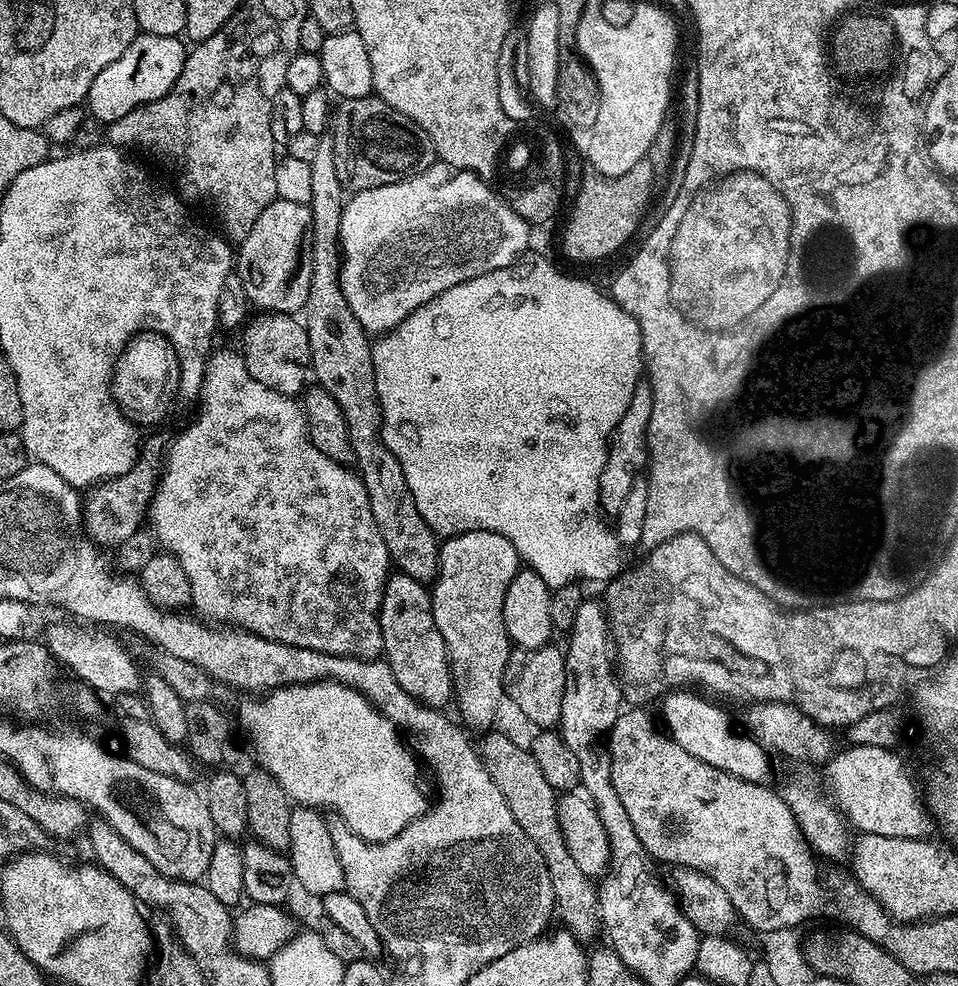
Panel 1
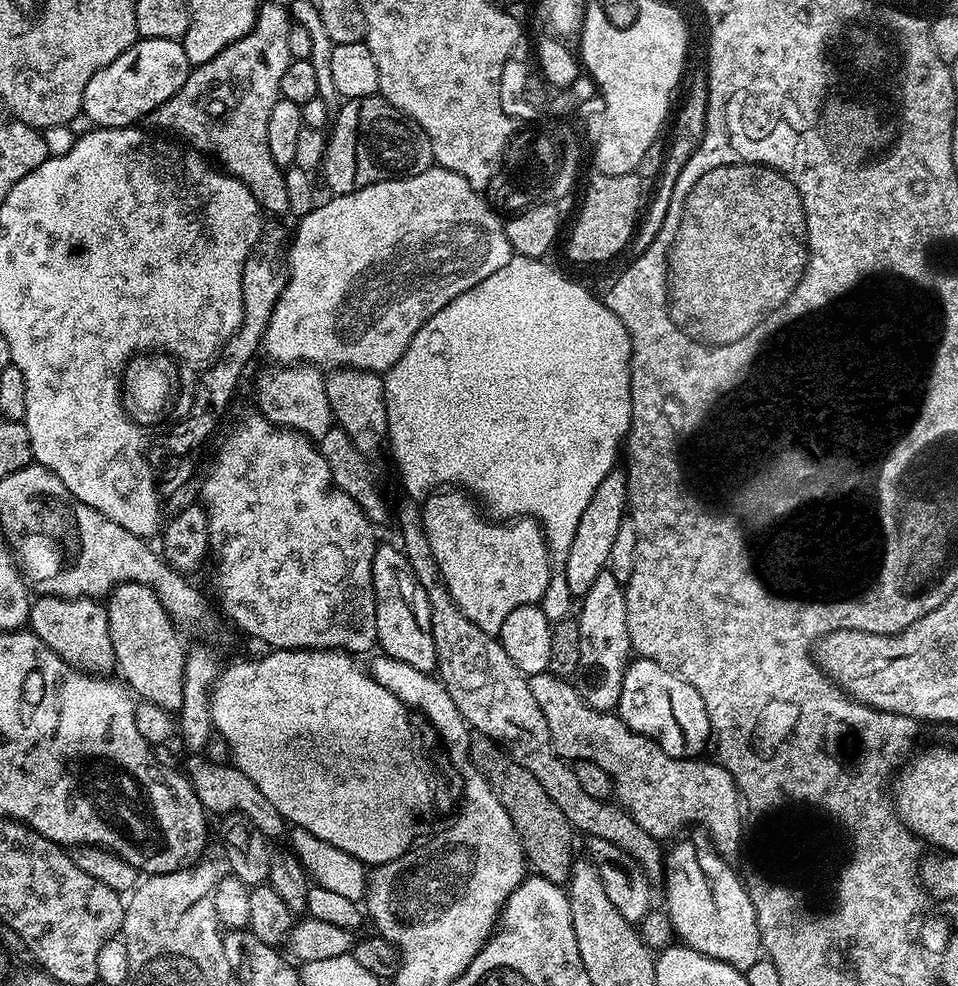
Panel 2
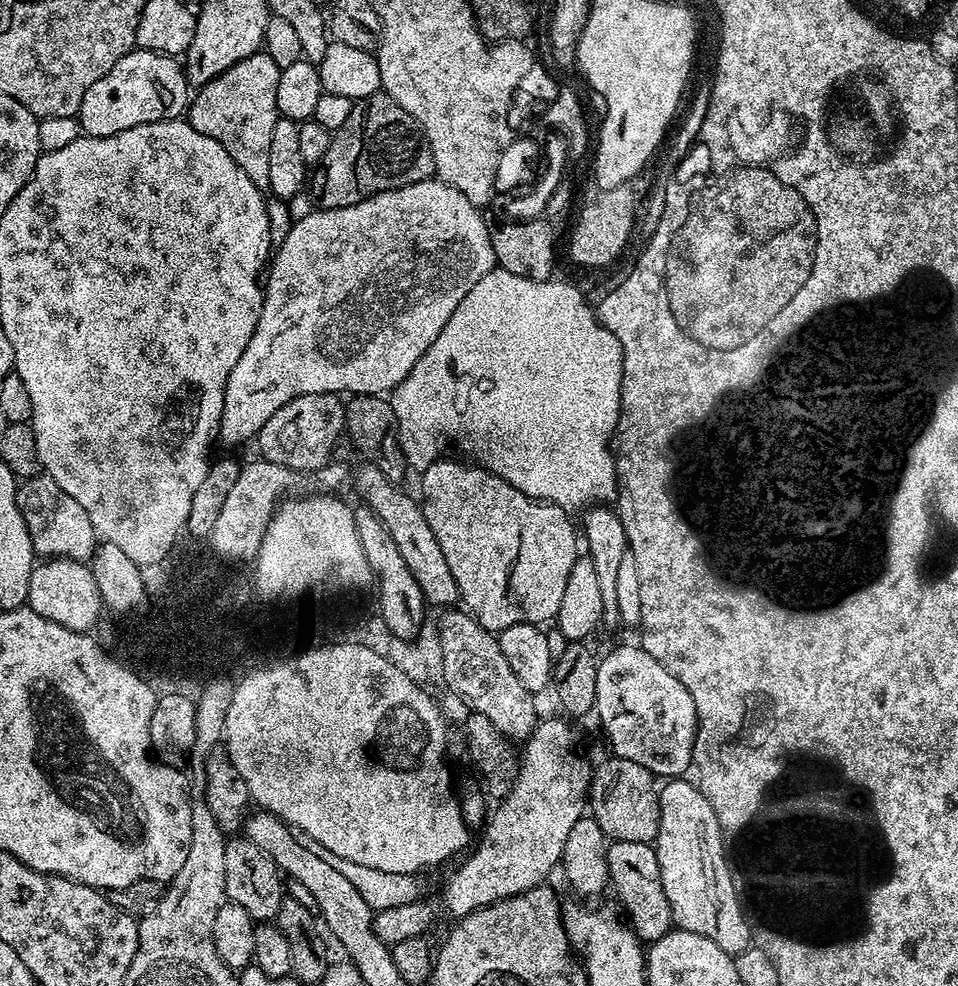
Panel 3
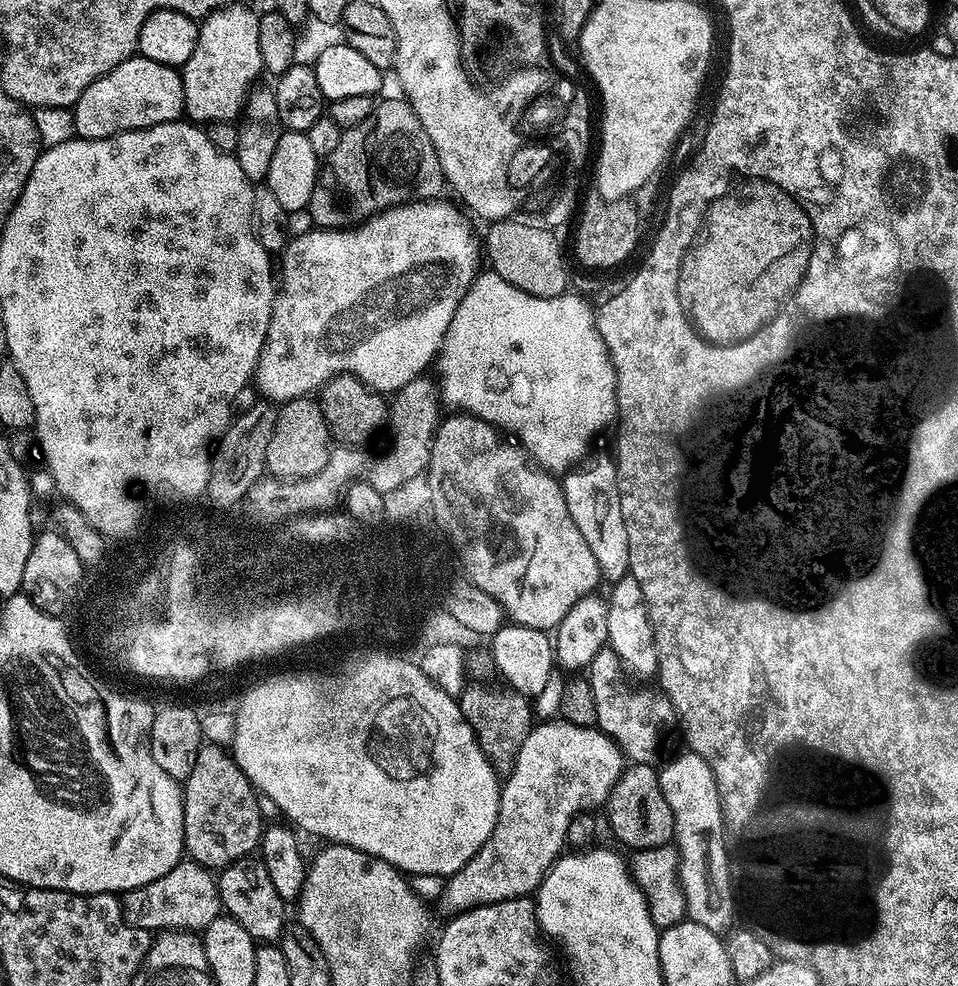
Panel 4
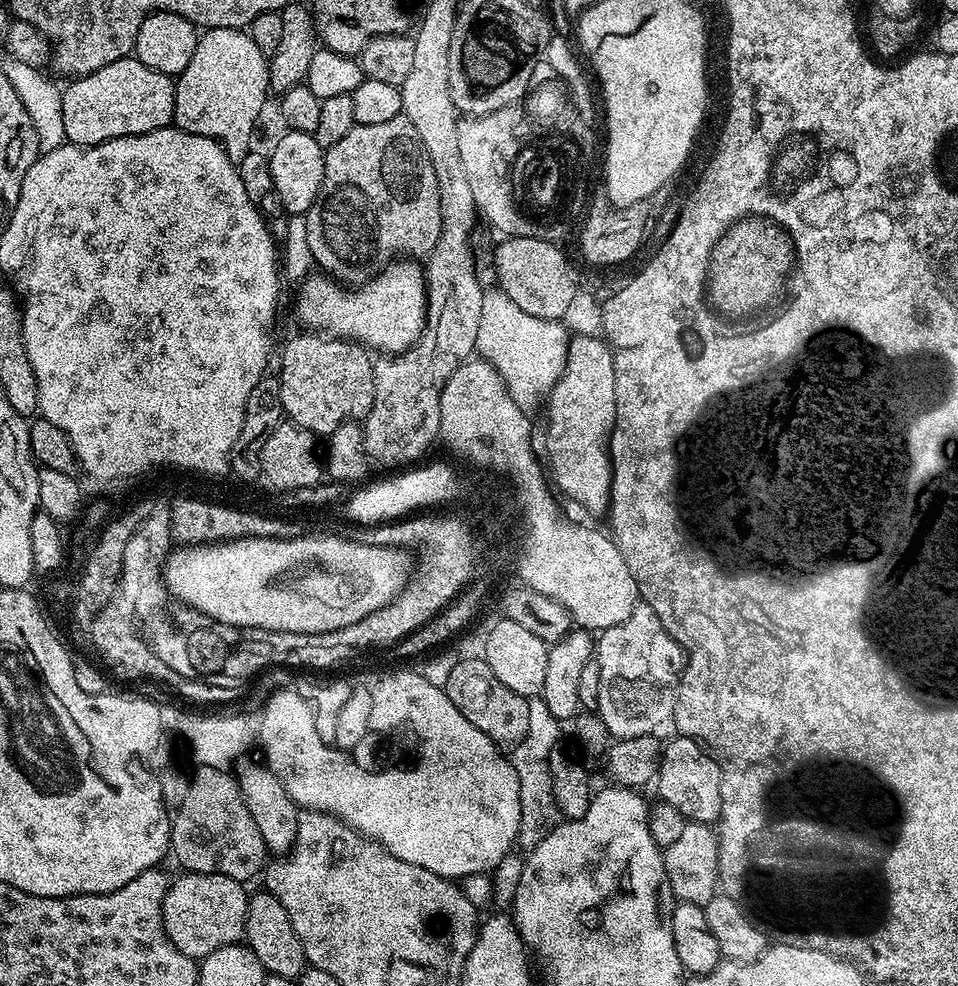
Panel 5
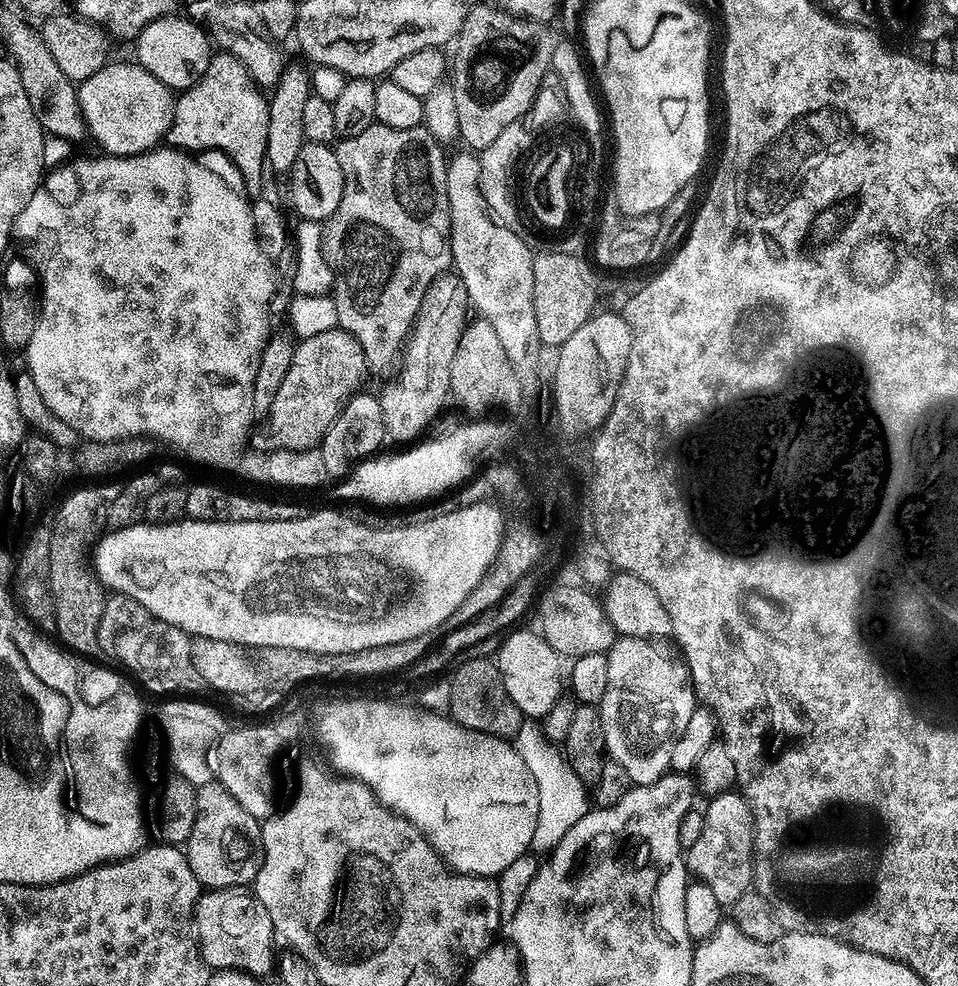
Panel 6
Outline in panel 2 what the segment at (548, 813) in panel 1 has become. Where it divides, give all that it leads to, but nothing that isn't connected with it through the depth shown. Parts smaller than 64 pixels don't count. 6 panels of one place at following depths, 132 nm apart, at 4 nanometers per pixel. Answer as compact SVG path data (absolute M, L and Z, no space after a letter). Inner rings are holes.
M473 735L468 745L468 754L474 767L482 773L486 782L490 782L490 790L498 794L498 802L502 802L506 814L510 814L531 871L555 884L567 885L574 859L574 829L566 814L562 814L562 810L554 806L554 798L550 798L546 790L542 790L542 782L538 782L538 778L534 778L530 770L518 766L518 762L514 762L489 736Z

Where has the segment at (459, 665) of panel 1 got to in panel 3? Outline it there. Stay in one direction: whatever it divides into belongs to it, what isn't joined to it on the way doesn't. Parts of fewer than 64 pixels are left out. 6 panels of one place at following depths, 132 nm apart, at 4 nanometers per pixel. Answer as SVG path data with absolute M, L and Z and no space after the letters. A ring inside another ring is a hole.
M441 458L435 460L429 468L423 469L420 480L420 492L418 491L418 503L420 509L424 511L426 522L430 524L430 530L434 530L434 538L438 538L438 546L442 546L442 554L446 556L446 566L450 566L450 574L454 574L454 582L460 591L460 600L463 607L490 633L499 634L510 626L529 623L533 619L532 608L540 608L540 616L548 622L555 621L558 614L558 606L562 606L562 594L566 591L566 582L570 582L570 570L574 570L574 562L578 558L576 552L576 536L578 540L578 528L572 525L573 517L556 504L551 504L549 500L535 500L522 490L510 486L501 476L496 476L488 472L485 468L477 466L475 463L459 464L456 460Z

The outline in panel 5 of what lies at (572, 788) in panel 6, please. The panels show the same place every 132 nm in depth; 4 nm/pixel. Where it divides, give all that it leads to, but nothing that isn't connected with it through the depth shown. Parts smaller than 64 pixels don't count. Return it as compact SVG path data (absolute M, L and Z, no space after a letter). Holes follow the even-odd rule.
M536 698L533 699L530 703L530 730L528 731L528 736L526 738L522 738L522 742L516 748L511 749L510 759L512 762L512 769L518 774L518 778L520 779L520 803L522 805L522 819L520 822L520 835L519 837L522 839L522 844L524 840L524 844L526 846L525 849L531 850L536 847L536 844L541 840L544 836L544 833L549 831L553 827L554 821L557 819L558 813L556 811L556 801L552 796L552 773L550 771L550 763L548 764L548 755L551 754L552 751L556 748L556 743L560 740L560 728L562 728L561 721L554 719L554 717L550 714L550 710L546 708L546 702L542 699Z

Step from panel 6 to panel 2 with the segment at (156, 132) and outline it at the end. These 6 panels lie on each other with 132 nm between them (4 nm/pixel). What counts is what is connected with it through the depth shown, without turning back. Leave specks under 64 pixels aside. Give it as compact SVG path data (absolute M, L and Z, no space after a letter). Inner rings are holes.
M166 38L137 39L131 44L110 66L98 70L90 82L86 82L86 94L84 95L83 115L89 116L91 122L97 128L127 128L140 122L140 119L151 117L152 112L162 102L166 102L179 90L182 82L186 82L190 65L186 58L186 50L180 40L167 40Z

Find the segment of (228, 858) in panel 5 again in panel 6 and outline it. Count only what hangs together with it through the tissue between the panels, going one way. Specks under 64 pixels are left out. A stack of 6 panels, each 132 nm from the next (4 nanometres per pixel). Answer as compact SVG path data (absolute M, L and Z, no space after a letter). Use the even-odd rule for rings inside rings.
M204 782L196 790L196 817L186 845L188 865L205 889L244 888L255 881L260 869L261 821L256 820L221 784Z

